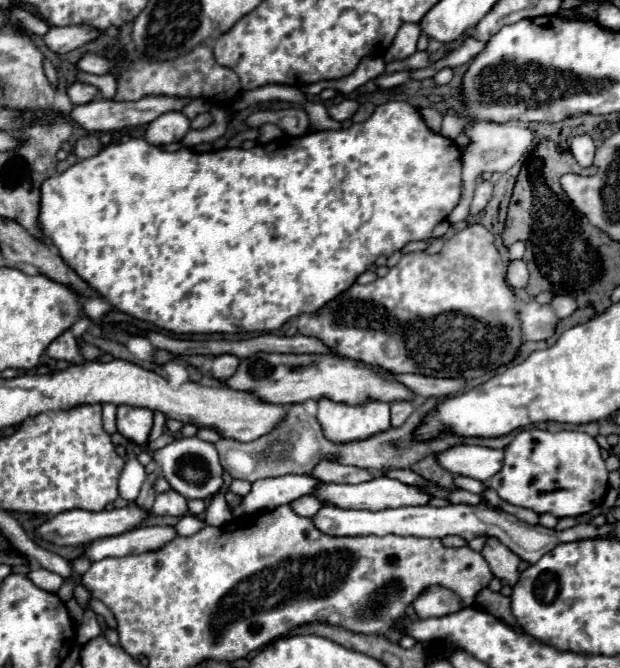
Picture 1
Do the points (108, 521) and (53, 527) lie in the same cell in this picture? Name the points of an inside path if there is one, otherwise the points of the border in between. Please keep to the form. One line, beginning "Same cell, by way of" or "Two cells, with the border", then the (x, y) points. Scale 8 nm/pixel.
Same cell, by way of (64, 525)

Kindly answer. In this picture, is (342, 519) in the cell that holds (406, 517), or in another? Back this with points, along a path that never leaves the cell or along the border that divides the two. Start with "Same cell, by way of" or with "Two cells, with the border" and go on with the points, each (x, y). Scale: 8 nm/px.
Same cell, by way of (376, 524)

